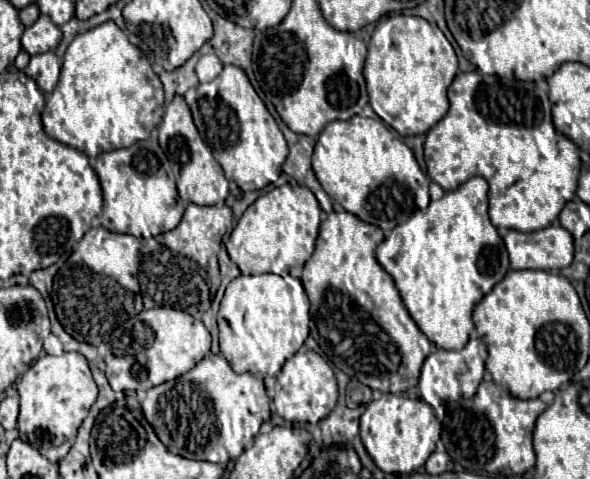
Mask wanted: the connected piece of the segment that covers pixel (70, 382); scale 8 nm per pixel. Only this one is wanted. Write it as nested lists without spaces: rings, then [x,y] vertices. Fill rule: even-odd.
[[[62,353],[60,357],[44,355],[32,363],[18,383],[20,415],[18,431],[52,463],[58,463],[72,447],[78,427],[86,419],[90,407],[98,397],[98,387],[92,379],[86,357],[80,353]]]

